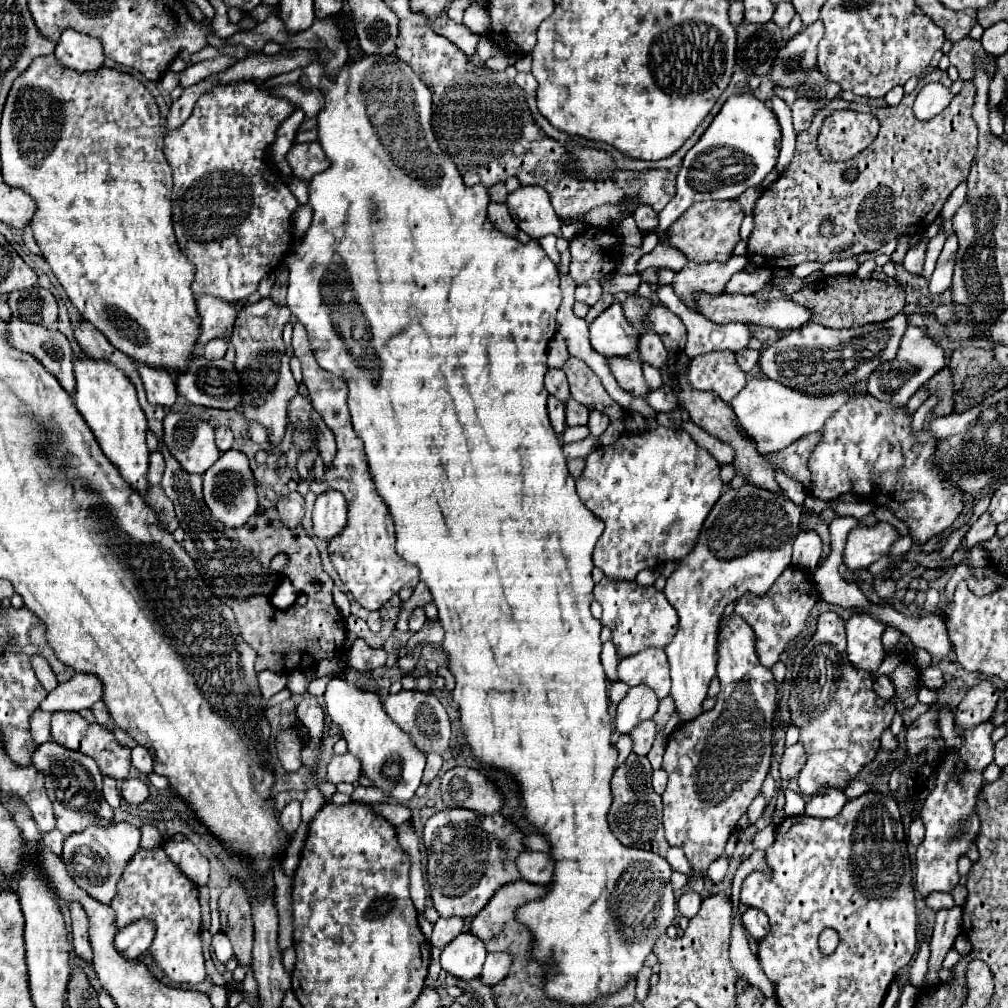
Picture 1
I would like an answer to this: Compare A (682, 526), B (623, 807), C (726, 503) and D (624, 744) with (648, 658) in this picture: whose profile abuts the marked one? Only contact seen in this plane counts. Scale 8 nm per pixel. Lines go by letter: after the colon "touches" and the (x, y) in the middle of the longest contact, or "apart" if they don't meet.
A: apart
B: apart
C: touches (669, 671)
D: apart

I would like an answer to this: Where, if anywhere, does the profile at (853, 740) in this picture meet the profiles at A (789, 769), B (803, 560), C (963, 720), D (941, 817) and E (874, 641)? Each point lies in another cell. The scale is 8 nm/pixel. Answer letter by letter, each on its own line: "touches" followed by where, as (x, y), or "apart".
A: touches (805, 757)
B: apart
C: apart
D: apart
E: touches (847, 655)

